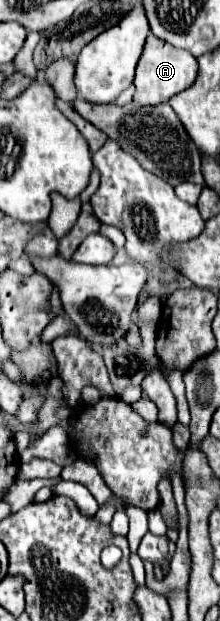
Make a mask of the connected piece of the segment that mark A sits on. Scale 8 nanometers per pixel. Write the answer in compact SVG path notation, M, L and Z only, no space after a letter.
M150 34L148 40L146 40L142 58L140 58L138 66L136 66L134 102L150 104L150 106L168 102L174 94L178 94L184 88L188 88L190 84L194 84L196 76L198 76L198 62L190 52L186 52L182 48L176 48L176 46L168 44L166 40L160 40L154 34Z

